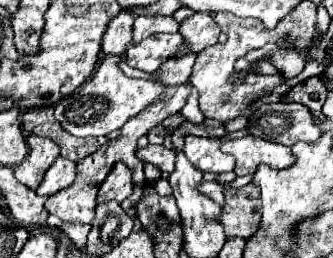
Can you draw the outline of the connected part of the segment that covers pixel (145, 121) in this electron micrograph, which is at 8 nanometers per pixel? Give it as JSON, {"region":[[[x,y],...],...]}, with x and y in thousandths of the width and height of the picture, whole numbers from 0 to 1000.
{"region":[[[577,329],[498,337],[492,399],[468,399],[468,415],[444,415],[444,430],[432,430],[432,446],[414,446],[408,461],[390,461],[390,469],[366,492],[366,508],[360,508],[360,523],[354,523],[348,539],[312,554],[294,585],[282,585],[282,593],[264,601],[258,616],[234,624],[234,640],[228,640],[228,663],[234,663],[228,702],[222,702],[210,725],[198,725],[198,733],[174,740],[168,756],[144,764],[144,771],[138,771],[138,818],[156,826],[156,833],[168,833],[168,841],[180,841],[186,857],[240,857],[240,864],[270,864],[270,857],[282,849],[294,725],[306,717],[306,702],[312,702],[318,678],[342,655],[348,632],[372,632],[372,640],[396,663],[402,717],[399,748],[363,787],[363,802],[390,841],[408,837],[408,795],[429,756],[426,725],[432,717],[432,632],[426,632],[420,616],[408,616],[408,547],[414,547],[432,516],[444,516],[456,492],[480,484],[498,453],[529,446],[529,438],[553,415],[559,376],[571,368],[571,353],[577,353]]]}

